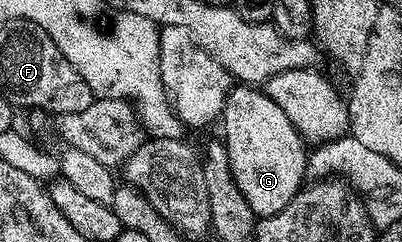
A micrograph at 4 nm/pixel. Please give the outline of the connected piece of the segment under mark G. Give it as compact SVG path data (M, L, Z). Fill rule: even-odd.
M236 86L228 93L222 121L224 120L224 133L222 139L228 148L228 157L234 178L238 182L238 190L250 202L250 210L258 218L278 214L289 202L300 193L300 189L306 184L306 166L308 165L309 149L306 142L294 130L294 122L286 118L286 110L278 106L268 97L268 93L256 86Z

